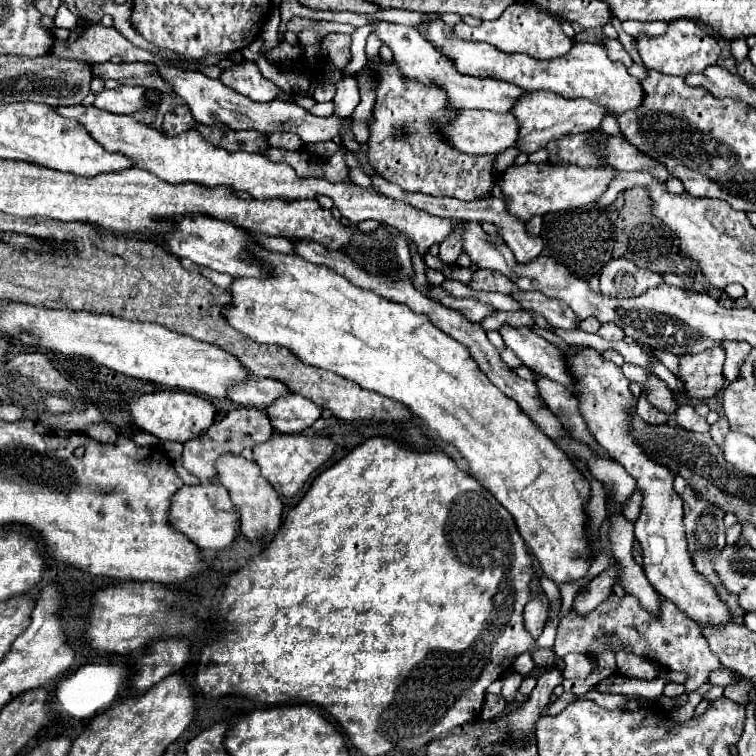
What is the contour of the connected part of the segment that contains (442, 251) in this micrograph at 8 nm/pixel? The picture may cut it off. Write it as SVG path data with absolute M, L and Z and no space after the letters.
M451 236L451 240L447 240L447 244L441 244L439 248L439 258L443 264L451 266L457 262L457 256L459 256L461 248L459 248L459 236Z

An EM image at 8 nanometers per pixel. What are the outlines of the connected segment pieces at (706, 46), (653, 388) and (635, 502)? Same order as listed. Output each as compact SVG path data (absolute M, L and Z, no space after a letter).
M671 20L667 22L667 32L661 36L639 36L639 56L649 70L657 70L661 74L671 76L687 76L703 72L707 66L717 64L721 56L721 46L713 34L709 34L695 20Z
M623 364L621 370L623 370L623 374L625 374L625 378L629 382L637 382L639 384L641 392L647 394L649 402L655 408L659 408L661 412L669 414L669 422L667 424L677 424L675 410L679 408L679 404L675 402L673 392L667 388L667 384L661 378L657 378L657 376L649 374L645 368L639 368L639 366L633 366L633 364Z
M636 490L623 507L625 517L633 523L635 523L640 514L642 499L643 495L639 490Z

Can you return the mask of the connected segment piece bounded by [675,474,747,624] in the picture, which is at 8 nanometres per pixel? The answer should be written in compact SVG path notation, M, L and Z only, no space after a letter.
M679 474L675 476L675 492L681 496L683 500L683 510L685 510L685 528L687 528L687 546L689 546L689 554L693 558L693 564L697 568L697 572L717 590L719 598L727 604L729 612L731 612L731 622L735 624L743 624L743 618L745 618L745 610L739 606L739 600L735 594L729 594L723 586L721 586L721 578L719 574L715 572L713 568L713 558L725 548L725 526L723 526L723 510L721 508L715 508L713 504L707 504L705 500L699 500L693 492L693 488L689 486L689 482L685 478L681 478Z

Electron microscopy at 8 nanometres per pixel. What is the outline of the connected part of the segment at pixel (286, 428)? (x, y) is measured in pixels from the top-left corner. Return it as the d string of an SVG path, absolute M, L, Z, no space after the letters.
M291 394L277 398L267 408L267 416L275 432L295 434L309 428L321 416L321 408L299 394Z

